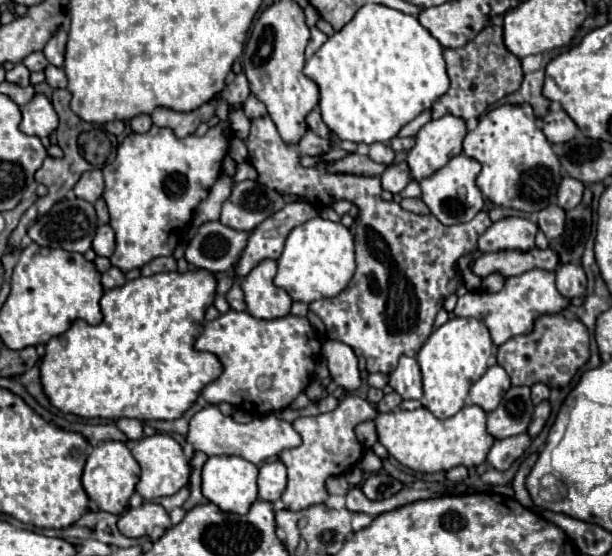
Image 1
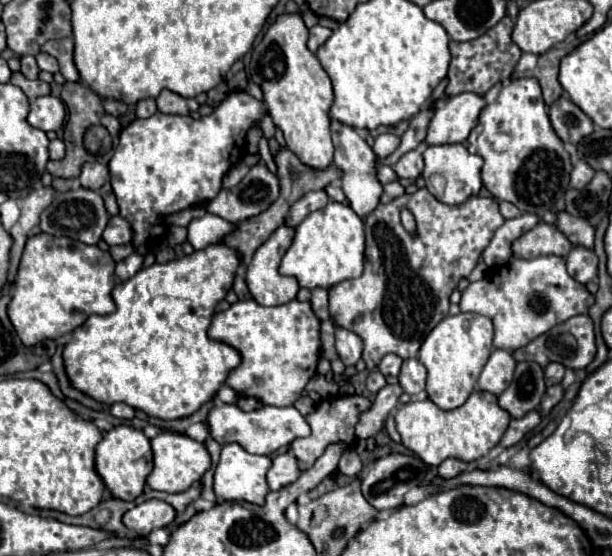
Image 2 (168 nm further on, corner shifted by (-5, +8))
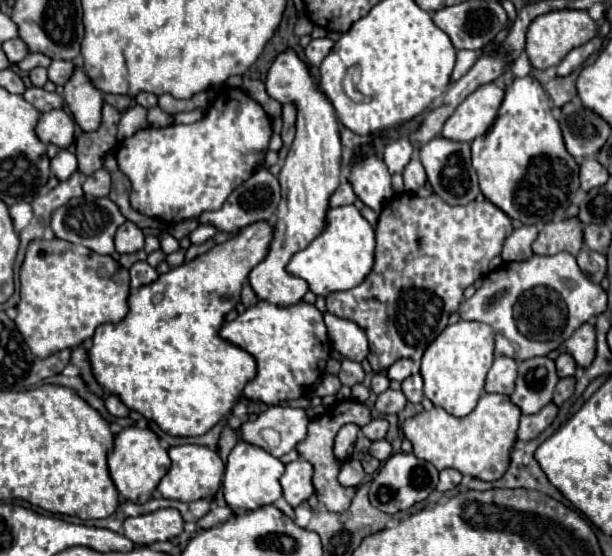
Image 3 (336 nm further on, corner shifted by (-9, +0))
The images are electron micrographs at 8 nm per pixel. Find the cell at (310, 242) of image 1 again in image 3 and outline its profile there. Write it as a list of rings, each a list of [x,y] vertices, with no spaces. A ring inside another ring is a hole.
[[[343,205],[329,209],[325,231],[315,237],[303,251],[295,253],[287,265],[287,271],[309,283],[315,295],[329,295],[333,291],[347,291],[357,287],[373,269],[375,233],[369,221],[359,213],[355,205]]]

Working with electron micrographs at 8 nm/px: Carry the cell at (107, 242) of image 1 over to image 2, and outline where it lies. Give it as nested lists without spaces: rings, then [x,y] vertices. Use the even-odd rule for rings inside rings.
[[[121,215],[111,217],[109,225],[103,231],[103,241],[107,245],[127,245],[131,241],[131,237],[133,237],[133,231]]]

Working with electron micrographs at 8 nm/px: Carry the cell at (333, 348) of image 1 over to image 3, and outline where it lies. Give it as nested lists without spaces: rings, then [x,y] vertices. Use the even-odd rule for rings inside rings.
[[[325,313],[325,325],[329,331],[329,339],[333,347],[347,359],[363,361],[369,353],[365,331],[349,319],[341,319],[337,315]]]

